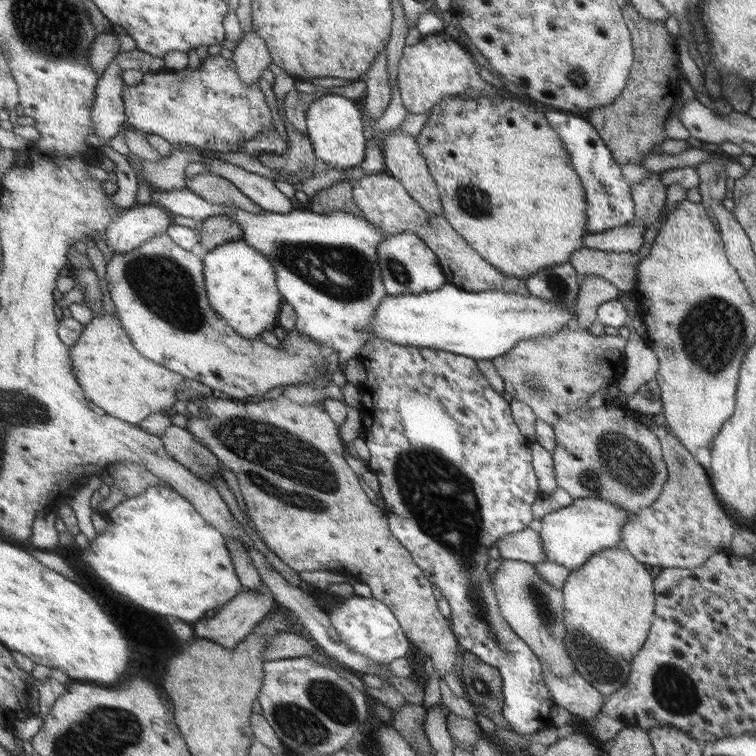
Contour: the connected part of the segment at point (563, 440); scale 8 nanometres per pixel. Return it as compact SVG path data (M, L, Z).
M612 404L598 409L586 406L567 412L553 428L556 438L553 454L556 482L559 490L568 493L573 499L602 498L633 514L655 503L663 494L670 477L662 444L655 433L640 423L638 412L629 407L615 408Z

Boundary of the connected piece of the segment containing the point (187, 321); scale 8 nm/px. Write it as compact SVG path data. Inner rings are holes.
M162 233L130 252L118 252L107 264L106 282L110 298L116 306L127 336L144 357L170 372L179 373L185 378L196 380L212 391L223 392L229 399L244 400L250 396L263 397L276 386L308 384L315 386L319 363L323 362L318 347L312 338L305 337L297 330L288 331L282 347L273 349L262 339L245 340L236 333L226 320L222 320L208 302L207 280L203 274L203 260L192 251L180 248L175 241Z

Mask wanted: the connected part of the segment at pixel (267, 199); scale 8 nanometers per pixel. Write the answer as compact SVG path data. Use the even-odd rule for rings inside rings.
M214 156L203 157L205 157L204 165L208 168L208 172L227 178L263 210L280 214L288 214L288 212L294 210L295 201L286 197L274 185L274 180L248 172L247 169L238 168L230 162L224 162L224 160Z

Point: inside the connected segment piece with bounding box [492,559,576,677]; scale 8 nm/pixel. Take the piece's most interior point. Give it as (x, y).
(534, 608)

